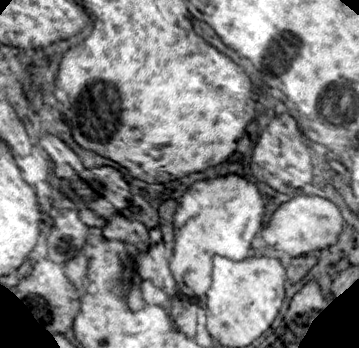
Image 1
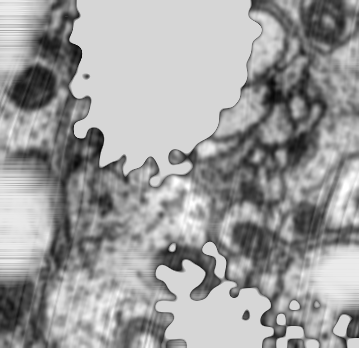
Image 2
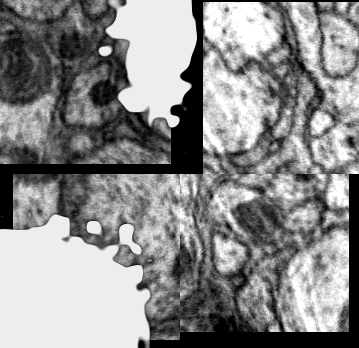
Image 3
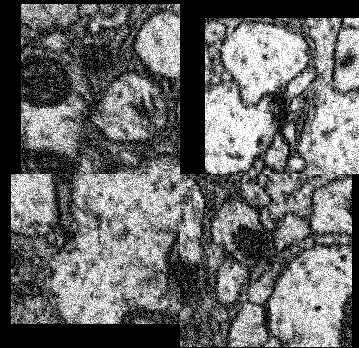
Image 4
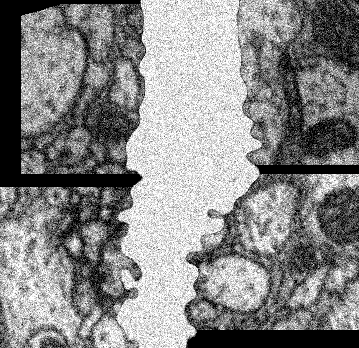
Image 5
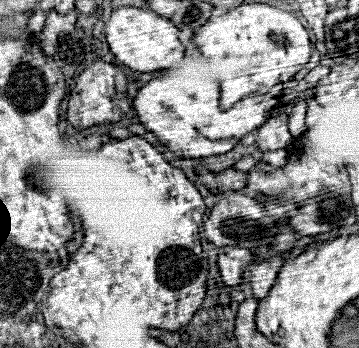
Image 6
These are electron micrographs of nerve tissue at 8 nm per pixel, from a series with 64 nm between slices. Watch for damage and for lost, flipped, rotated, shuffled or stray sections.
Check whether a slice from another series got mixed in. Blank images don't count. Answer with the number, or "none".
none

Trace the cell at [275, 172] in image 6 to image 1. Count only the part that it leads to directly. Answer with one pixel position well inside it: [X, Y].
[124, 228]

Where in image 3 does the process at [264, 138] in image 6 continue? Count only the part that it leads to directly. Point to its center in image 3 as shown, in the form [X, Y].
[284, 129]

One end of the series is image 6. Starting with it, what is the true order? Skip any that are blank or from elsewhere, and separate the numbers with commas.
6, 2, 1, 5, 4, 3

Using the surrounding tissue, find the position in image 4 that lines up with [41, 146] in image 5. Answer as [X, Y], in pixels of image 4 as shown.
[316, 234]

